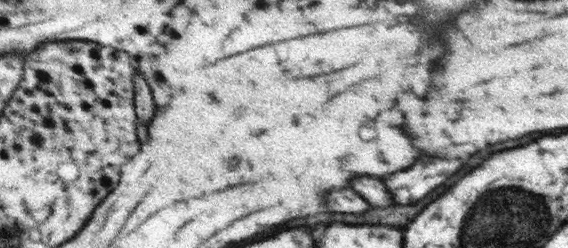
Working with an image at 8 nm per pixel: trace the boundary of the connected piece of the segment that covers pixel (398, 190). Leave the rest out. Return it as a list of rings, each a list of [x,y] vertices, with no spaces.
[[[426,158],[420,164],[414,164],[410,170],[390,174],[384,178],[384,184],[398,204],[412,204],[422,196],[428,196],[442,184],[458,174],[462,160],[444,160],[444,158]]]

